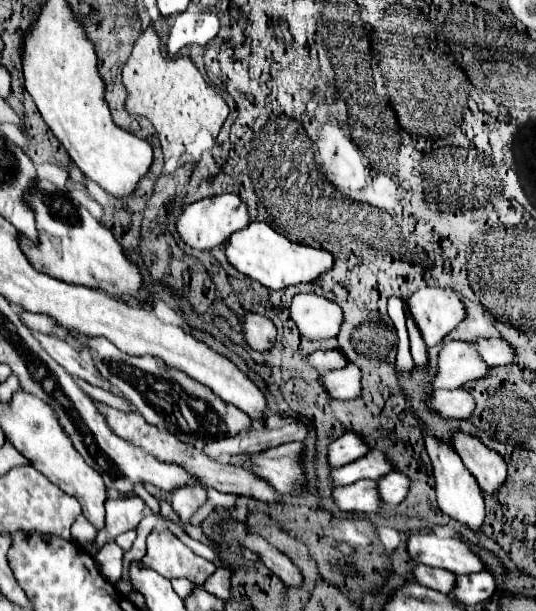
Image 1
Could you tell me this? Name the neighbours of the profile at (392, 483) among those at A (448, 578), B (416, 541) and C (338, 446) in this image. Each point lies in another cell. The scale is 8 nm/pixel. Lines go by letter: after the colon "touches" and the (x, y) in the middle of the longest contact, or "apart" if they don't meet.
A: apart
B: apart
C: apart

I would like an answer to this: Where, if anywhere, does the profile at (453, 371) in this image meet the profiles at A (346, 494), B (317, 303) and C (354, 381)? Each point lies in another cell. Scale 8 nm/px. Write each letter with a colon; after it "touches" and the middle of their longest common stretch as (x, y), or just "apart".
A: apart
B: apart
C: apart

